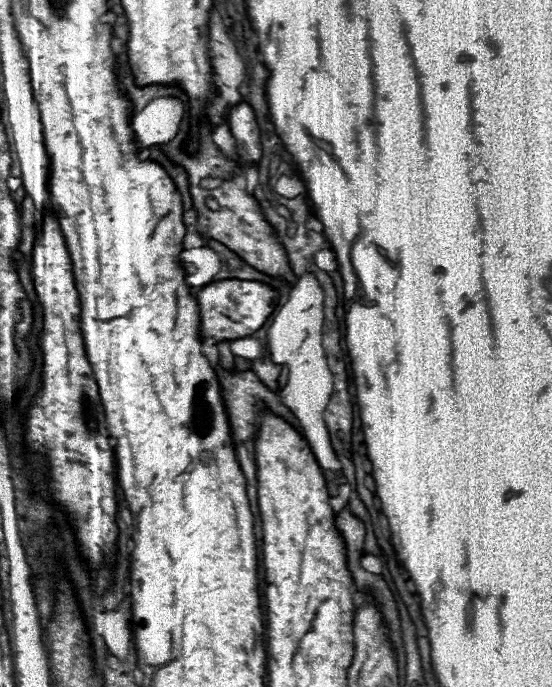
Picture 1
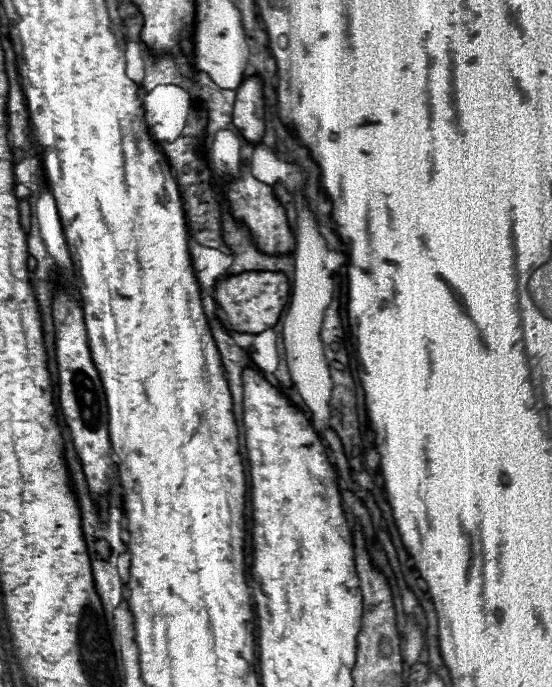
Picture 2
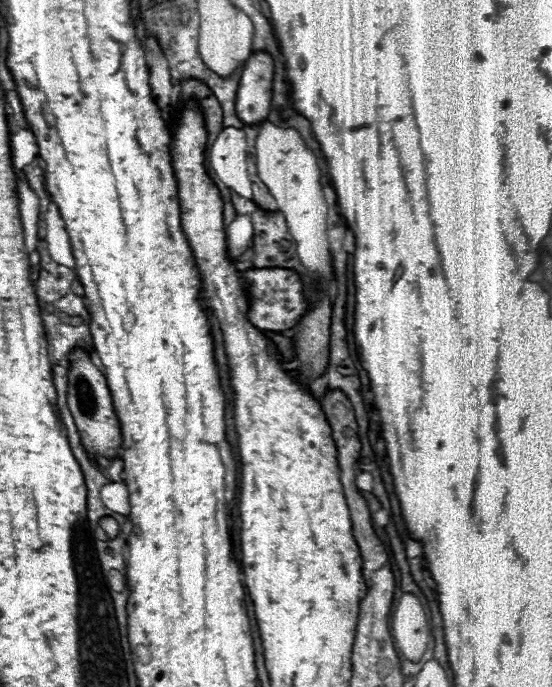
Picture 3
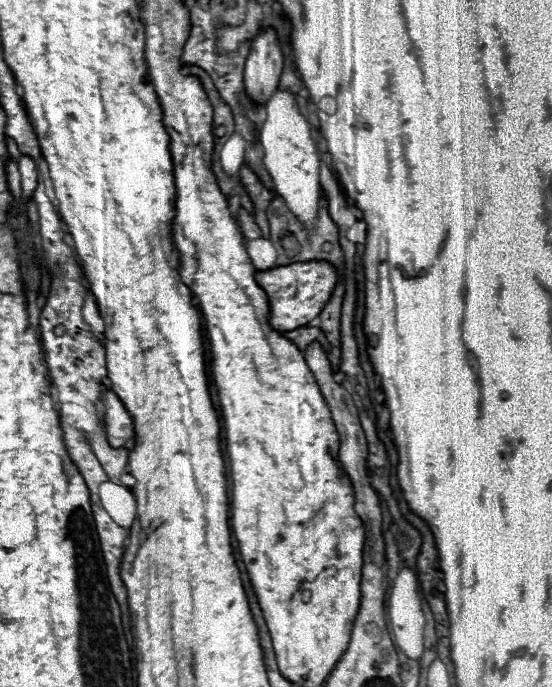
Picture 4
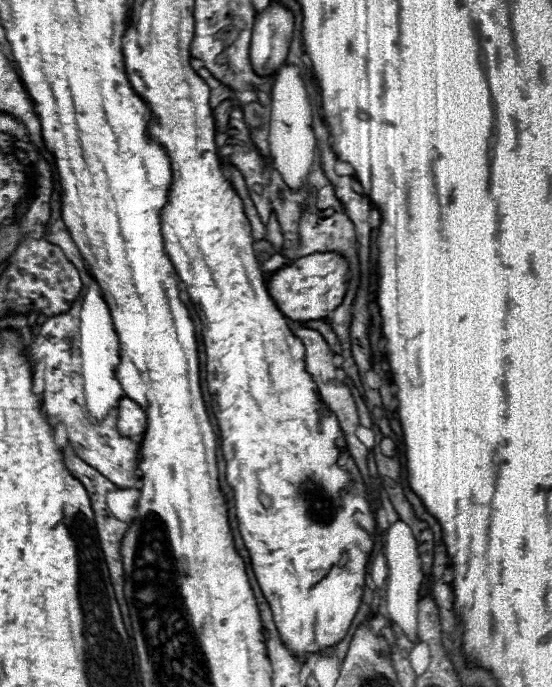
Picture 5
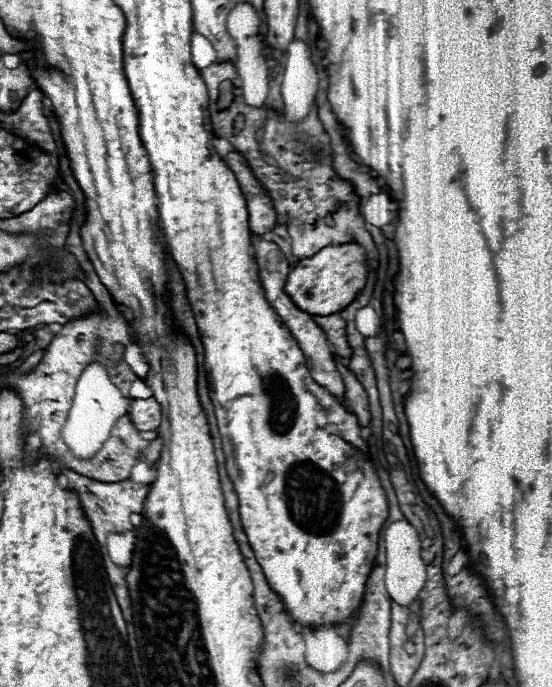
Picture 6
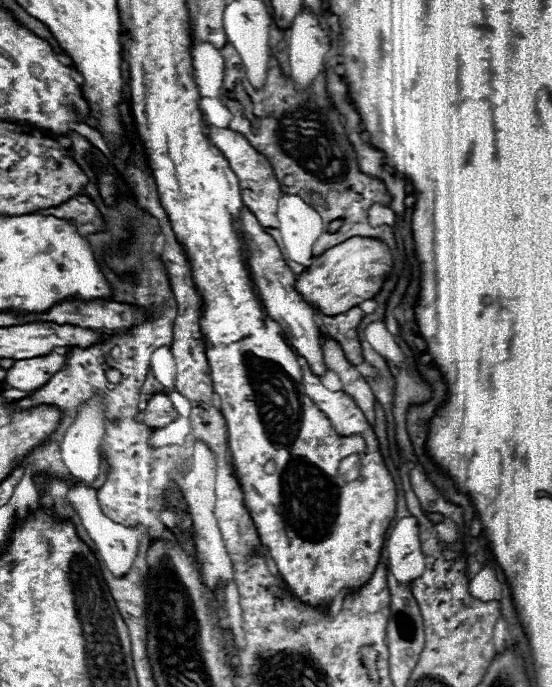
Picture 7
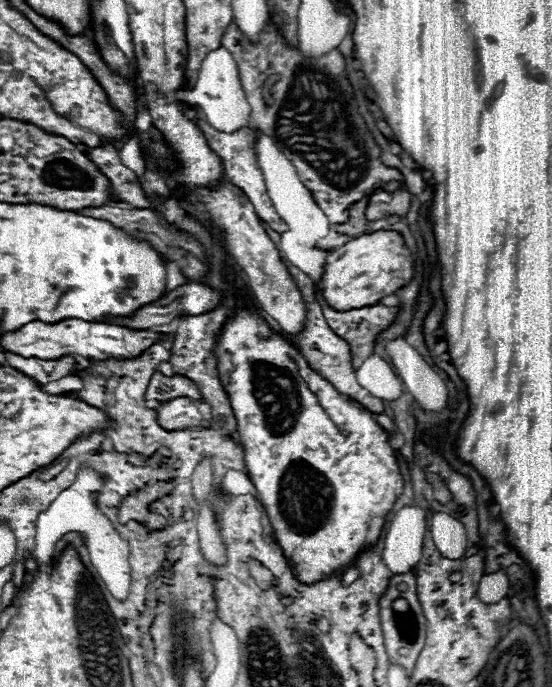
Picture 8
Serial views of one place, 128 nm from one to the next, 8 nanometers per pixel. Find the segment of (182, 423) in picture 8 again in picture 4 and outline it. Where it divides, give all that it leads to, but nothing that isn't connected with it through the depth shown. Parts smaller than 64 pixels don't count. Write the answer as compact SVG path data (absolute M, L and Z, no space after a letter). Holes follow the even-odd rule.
M104 388L102 404L104 404L104 426L108 428L108 444L112 444L112 448L122 448L134 436L132 418L128 416L120 398L110 388Z

